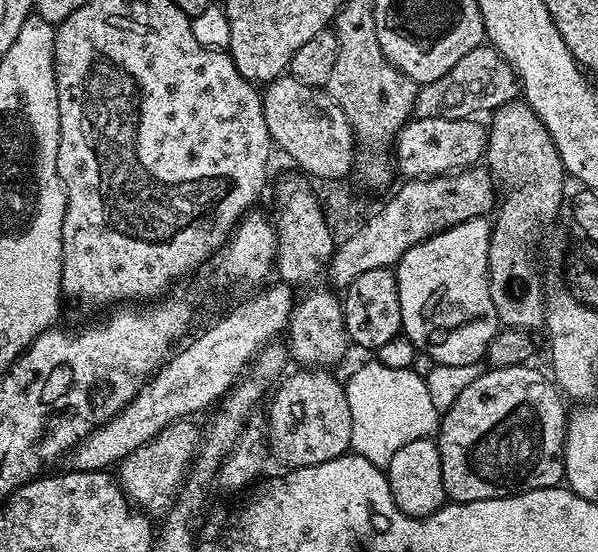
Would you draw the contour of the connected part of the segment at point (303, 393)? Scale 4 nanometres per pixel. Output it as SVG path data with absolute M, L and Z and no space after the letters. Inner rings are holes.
M324 368L297 370L297 374L289 373L275 387L276 395L268 406L266 442L271 453L273 450L277 460L285 462L288 468L334 460L349 453L351 444L351 416L345 383Z

